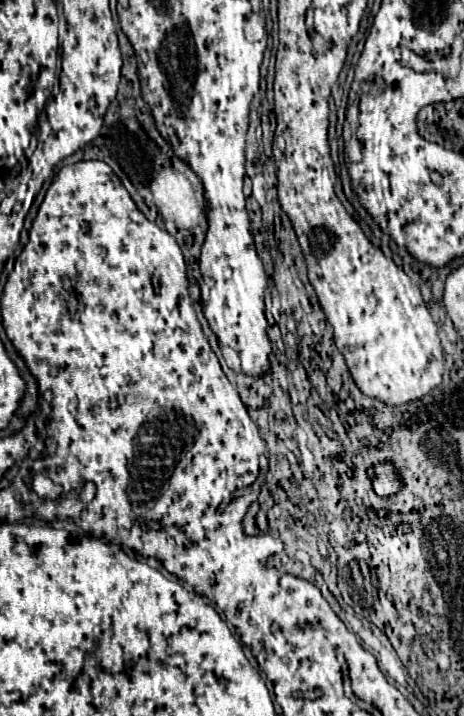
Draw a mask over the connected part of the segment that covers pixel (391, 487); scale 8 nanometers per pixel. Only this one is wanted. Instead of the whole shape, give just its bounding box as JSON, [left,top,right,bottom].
[370,463,400,495]

